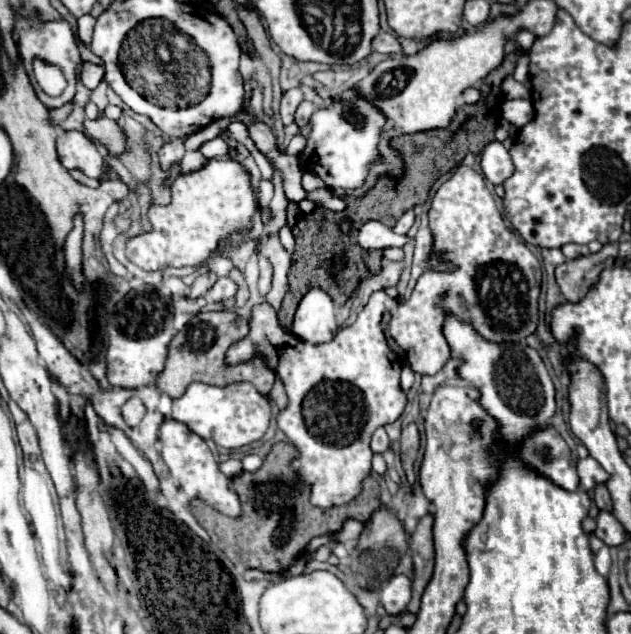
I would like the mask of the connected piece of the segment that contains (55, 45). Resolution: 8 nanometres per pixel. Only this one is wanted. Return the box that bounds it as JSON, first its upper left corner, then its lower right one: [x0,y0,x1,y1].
[19,18,81,108]

